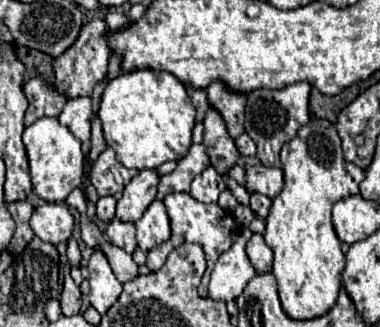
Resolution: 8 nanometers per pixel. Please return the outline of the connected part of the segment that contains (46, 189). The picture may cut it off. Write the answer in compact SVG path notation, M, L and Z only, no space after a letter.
M40 118L24 130L22 142L26 146L30 162L30 178L34 192L46 202L64 202L66 196L82 186L84 176L84 154L74 134L62 126L56 118Z

